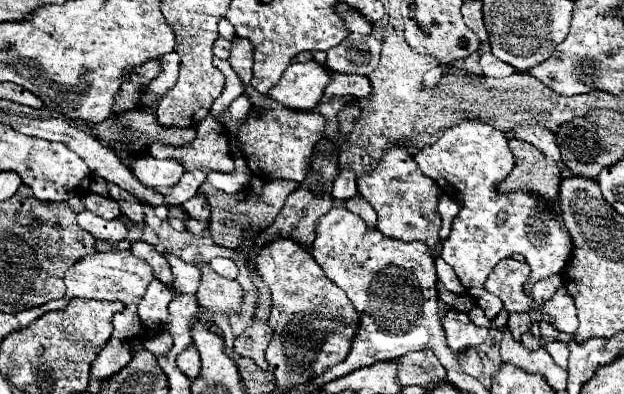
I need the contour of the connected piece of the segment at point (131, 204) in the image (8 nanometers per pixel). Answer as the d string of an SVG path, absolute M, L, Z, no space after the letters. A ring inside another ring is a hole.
M108 183L108 191L110 191L110 197L120 205L120 211L122 215L126 215L130 221L134 223L142 223L144 221L144 211L142 211L142 203L128 191L124 191L122 187L114 185L114 183Z

